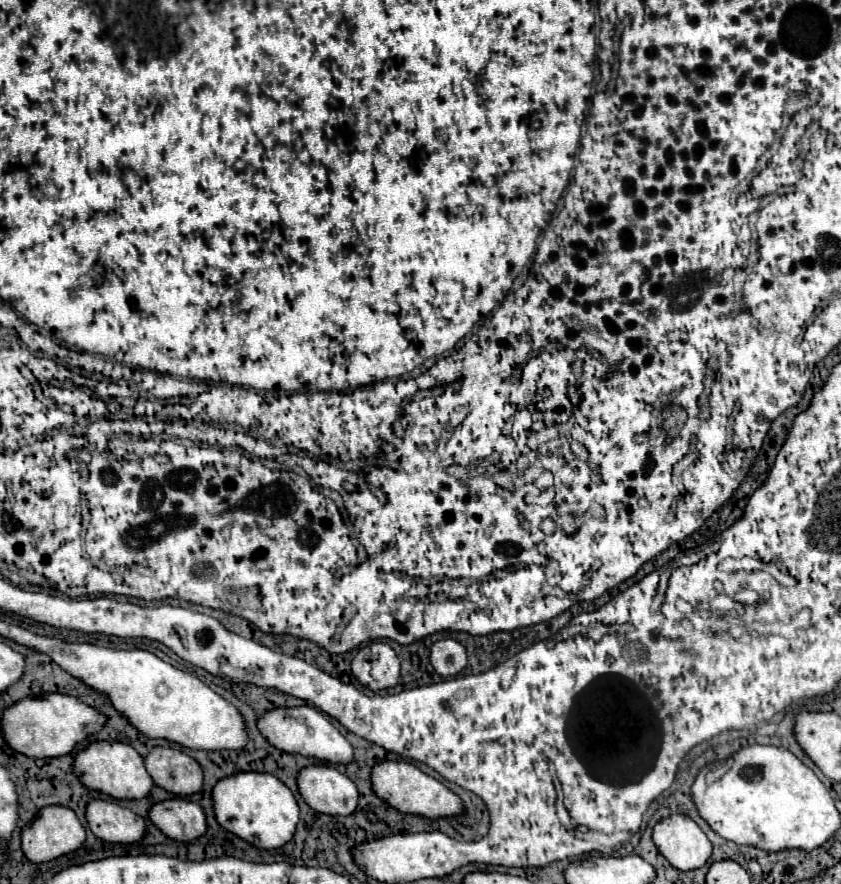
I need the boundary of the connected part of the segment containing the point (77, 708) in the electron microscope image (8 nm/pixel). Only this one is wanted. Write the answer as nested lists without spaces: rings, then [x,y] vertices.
[[[51,692],[33,698],[25,698],[5,710],[1,726],[7,744],[29,758],[57,758],[71,754],[75,744],[83,742],[91,734],[97,734],[107,722],[107,716],[97,708],[81,702],[75,696]]]

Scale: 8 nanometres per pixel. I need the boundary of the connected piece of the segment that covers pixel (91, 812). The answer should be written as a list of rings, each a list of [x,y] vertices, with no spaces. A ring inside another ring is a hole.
[[[93,800],[87,806],[87,822],[97,838],[115,844],[139,842],[147,830],[143,816],[105,800]]]

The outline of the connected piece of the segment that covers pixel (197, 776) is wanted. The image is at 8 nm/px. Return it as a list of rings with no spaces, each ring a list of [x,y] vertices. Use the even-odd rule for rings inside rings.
[[[155,746],[145,758],[145,766],[155,784],[175,796],[191,796],[203,788],[199,762],[179,748]]]

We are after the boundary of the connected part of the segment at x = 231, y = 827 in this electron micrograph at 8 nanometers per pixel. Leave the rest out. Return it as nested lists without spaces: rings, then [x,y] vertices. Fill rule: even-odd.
[[[239,772],[235,776],[223,778],[213,788],[213,802],[217,822],[225,830],[265,850],[285,846],[293,838],[299,822],[299,804],[293,792],[273,774]]]

